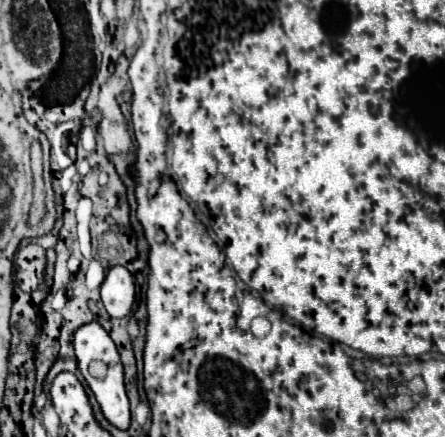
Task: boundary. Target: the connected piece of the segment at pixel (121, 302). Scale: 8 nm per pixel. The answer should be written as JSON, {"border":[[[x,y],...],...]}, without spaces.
{"border":[[[112,266],[102,284],[102,302],[112,318],[124,318],[136,302],[134,278],[124,266]]]}

